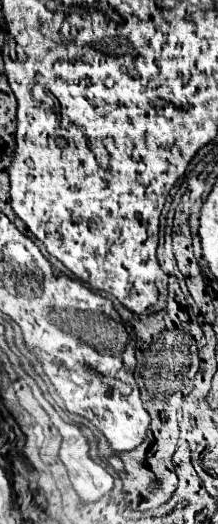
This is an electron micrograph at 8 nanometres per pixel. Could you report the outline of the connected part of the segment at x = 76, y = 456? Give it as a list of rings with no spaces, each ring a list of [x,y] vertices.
[[[44,402],[42,404],[52,422],[58,426],[60,434],[62,434],[62,448],[60,448],[60,460],[64,462],[70,482],[74,486],[74,490],[80,494],[80,498],[84,502],[94,502],[100,500],[102,496],[110,494],[114,488],[114,478],[90,458],[90,442],[84,436],[82,428],[78,424],[70,424],[64,422],[58,412]]]

